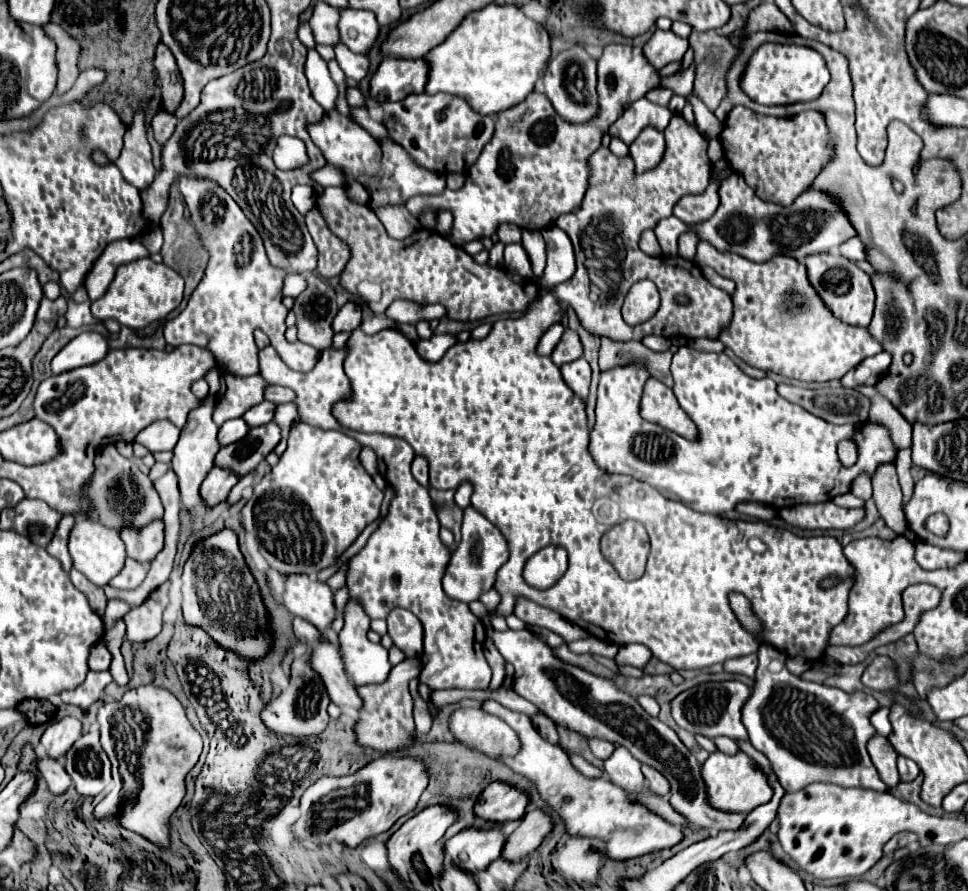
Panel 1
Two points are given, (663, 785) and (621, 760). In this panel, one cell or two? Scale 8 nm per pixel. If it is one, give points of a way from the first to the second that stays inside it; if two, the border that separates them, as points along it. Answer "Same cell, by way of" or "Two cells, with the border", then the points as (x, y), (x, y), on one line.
Two cells, with the border (641, 765), (642, 773), (645, 777), (646, 783), (648, 783), (648, 787), (657, 796), (668, 797)

